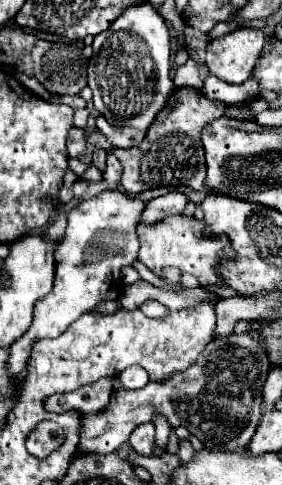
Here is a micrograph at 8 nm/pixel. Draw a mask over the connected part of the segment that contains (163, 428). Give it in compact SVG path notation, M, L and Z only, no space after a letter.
M160 414L152 420L152 424L154 424L154 428L156 428L156 444L160 446L160 448L166 448L166 444L168 444L168 434L170 434L170 424L168 422L164 422L166 418L162 418Z

